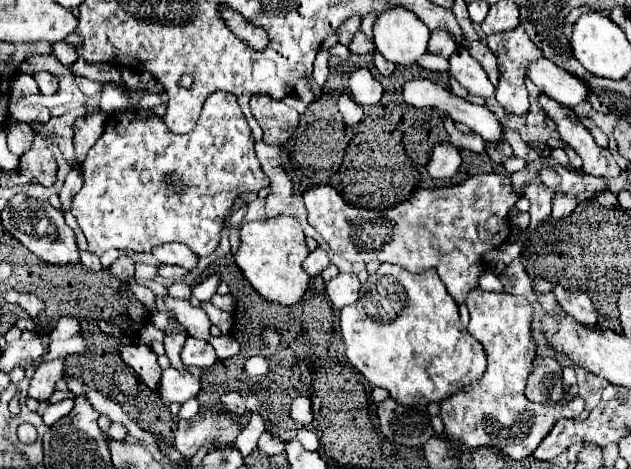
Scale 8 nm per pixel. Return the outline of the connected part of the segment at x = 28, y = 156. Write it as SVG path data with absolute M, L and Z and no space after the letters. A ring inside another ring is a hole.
M35 135L33 147L21 157L19 173L27 175L27 177L35 177L45 187L51 187L55 183L57 163L55 163L51 149L39 135Z

